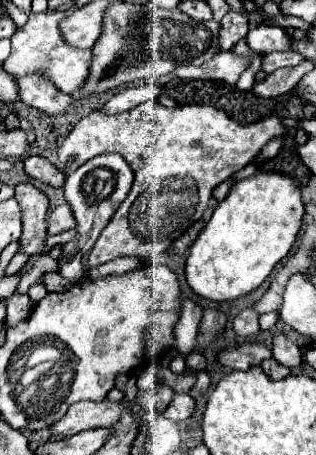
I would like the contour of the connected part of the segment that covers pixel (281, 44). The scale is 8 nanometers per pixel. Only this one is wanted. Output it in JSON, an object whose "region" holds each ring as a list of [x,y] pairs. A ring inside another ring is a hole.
{"region":[[[260,25],[256,29],[250,29],[248,35],[248,45],[256,53],[272,53],[272,51],[288,51],[292,49],[292,37],[286,33],[284,27],[278,25]]]}

